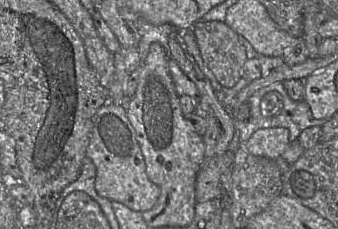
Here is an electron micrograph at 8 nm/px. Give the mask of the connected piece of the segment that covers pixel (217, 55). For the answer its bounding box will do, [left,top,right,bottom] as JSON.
[192,21,247,88]

